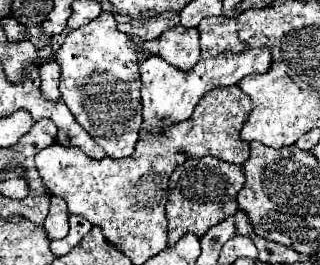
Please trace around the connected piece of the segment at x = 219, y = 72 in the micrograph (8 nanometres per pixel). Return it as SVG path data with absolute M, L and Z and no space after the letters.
M246 49L244 53L218 53L216 57L210 59L200 59L188 73L182 69L176 69L174 65L168 65L162 57L156 57L152 53L140 51L138 57L138 67L140 67L140 81L142 81L142 131L162 131L162 127L170 123L184 121L192 115L194 105L200 101L200 97L214 87L224 87L224 85L236 85L242 77L250 73L266 73L270 69L272 55L270 49Z

